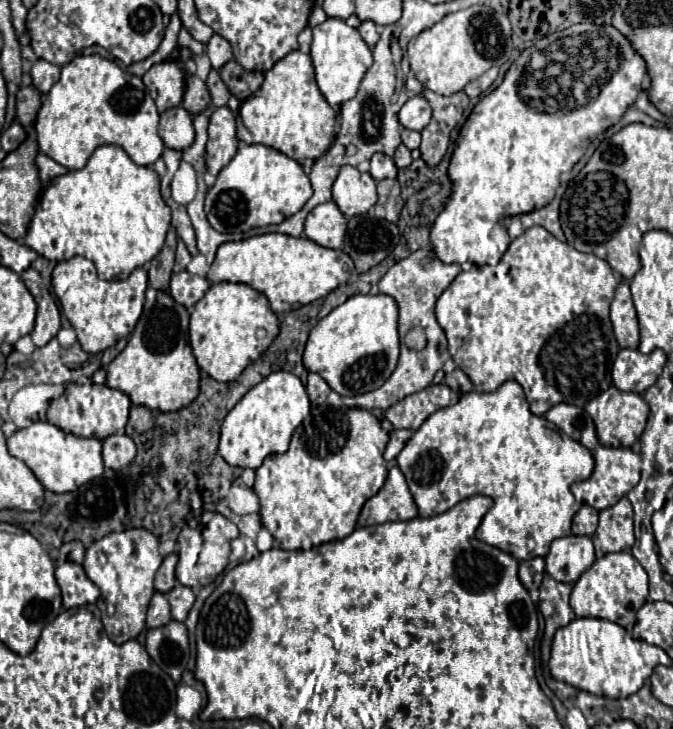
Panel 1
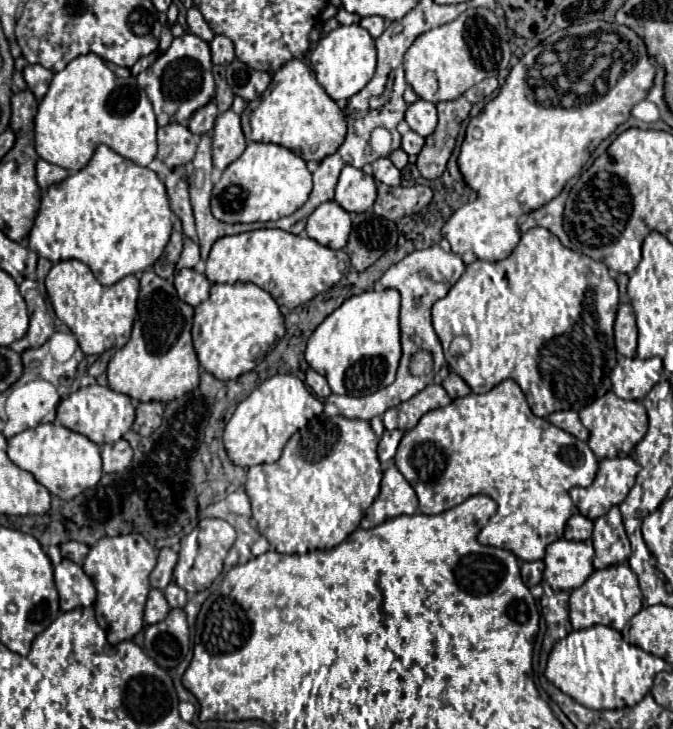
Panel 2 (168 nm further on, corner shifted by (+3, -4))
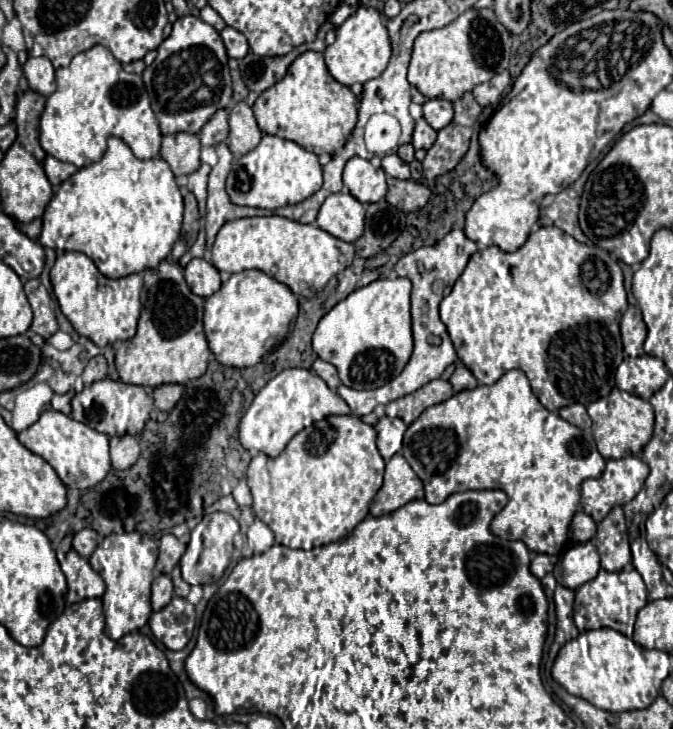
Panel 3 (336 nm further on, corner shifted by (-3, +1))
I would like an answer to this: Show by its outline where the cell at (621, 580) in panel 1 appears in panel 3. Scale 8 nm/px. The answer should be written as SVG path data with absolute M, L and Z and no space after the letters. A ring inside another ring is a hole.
M626 566L620 572L600 570L592 582L582 584L575 592L574 623L580 632L612 628L624 636L632 636L632 628L636 622L636 614L648 602L648 592L644 580L634 570L634 566Z

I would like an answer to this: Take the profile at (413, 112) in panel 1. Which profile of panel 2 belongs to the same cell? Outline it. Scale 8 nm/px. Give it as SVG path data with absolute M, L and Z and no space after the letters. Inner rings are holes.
M418 99L416 103L408 105L404 121L412 131L416 131L422 137L428 137L436 129L436 105Z

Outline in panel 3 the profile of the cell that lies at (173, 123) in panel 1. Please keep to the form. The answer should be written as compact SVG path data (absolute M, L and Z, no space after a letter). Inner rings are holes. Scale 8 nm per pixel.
M188 132L168 134L162 140L160 156L176 176L188 176L200 168L200 138Z

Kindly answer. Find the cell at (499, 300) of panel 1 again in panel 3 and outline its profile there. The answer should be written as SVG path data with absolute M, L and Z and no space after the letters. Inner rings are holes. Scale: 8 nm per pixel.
M542 226L540 230L532 232L526 240L526 244L522 248L518 248L516 252L502 252L498 246L490 246L484 252L476 252L470 256L468 266L464 268L462 276L456 280L452 292L440 302L440 316L442 322L448 328L448 334L454 342L456 354L458 358L468 366L468 370L472 370L472 374L476 376L476 380L480 384L494 384L504 372L518 368L522 370L532 386L532 392L536 394L536 398L548 408L548 410L560 410L562 406L568 404L590 404L598 398L604 398L610 394L610 390L614 388L614 370L620 366L622 362L622 342L620 342L620 330L618 330L618 312L620 316L624 314L624 310L628 308L626 302L626 290L624 290L624 278L622 278L622 270L618 266L618 262L608 256L604 250L596 248L596 246L588 246L582 244L578 240L574 240L570 234L564 234L560 228L554 226Z

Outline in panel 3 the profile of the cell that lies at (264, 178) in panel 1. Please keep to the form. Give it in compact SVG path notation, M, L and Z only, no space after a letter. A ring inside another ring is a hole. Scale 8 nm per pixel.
M264 134L262 142L234 162L234 170L226 180L226 190L234 204L276 210L288 204L298 204L318 192L322 186L322 166L314 152L296 142Z

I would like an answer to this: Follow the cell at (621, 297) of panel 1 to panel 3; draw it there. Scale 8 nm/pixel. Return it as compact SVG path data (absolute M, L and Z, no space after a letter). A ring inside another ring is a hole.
M630 306L620 322L620 332L622 332L622 344L624 352L628 356L642 356L642 344L646 340L646 324L642 320L642 312L638 306Z

